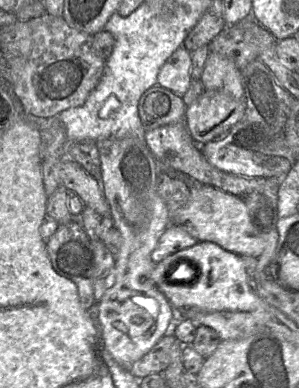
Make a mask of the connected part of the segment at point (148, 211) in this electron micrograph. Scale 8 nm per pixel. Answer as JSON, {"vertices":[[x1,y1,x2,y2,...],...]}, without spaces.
{"vertices":[[133,137,108,138,97,142,102,170,103,192,111,209,114,226,120,232,121,244,115,255,114,284,97,305,97,324,105,346,113,360,126,370,146,355,171,329,178,319,177,312,156,286,152,274,155,263,151,254,165,229,170,225,168,208,157,192,160,173,158,161,145,141]]}

